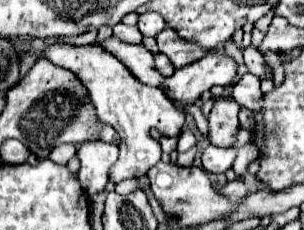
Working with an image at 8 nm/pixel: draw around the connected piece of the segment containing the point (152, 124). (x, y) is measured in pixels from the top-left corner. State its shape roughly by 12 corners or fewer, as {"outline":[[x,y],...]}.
{"outline":[[46,46],[72,70],[100,120],[120,136],[110,180],[160,162],[158,128],[178,136],[184,112],[98,46]]}

